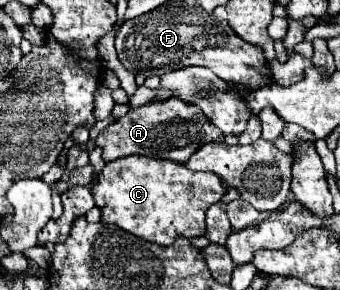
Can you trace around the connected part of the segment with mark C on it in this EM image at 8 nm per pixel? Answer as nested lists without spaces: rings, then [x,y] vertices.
[[[131,155],[119,161],[105,163],[105,167],[99,173],[97,185],[91,187],[93,197],[97,207],[101,209],[101,221],[103,223],[113,223],[135,237],[141,237],[145,241],[157,243],[157,245],[171,245],[175,237],[197,237],[205,235],[207,225],[205,225],[205,211],[209,205],[217,203],[223,199],[227,193],[223,181],[215,177],[215,173],[195,173],[193,169],[187,169],[187,165],[179,165],[177,161],[159,161],[159,159],[149,159],[149,157],[139,157]]]

